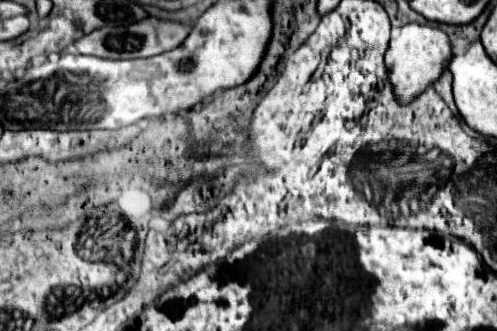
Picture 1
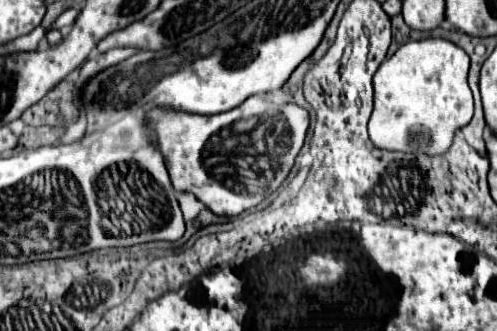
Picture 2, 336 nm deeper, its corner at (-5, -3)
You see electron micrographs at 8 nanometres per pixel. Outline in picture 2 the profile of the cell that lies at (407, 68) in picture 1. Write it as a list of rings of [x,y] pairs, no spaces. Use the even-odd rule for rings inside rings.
[[[420,39],[408,41],[398,47],[398,51],[388,57],[374,75],[374,111],[368,123],[370,139],[380,149],[390,151],[410,151],[410,153],[444,153],[454,137],[454,131],[464,127],[472,119],[472,91],[468,87],[468,67],[470,57],[464,49],[446,39]]]

